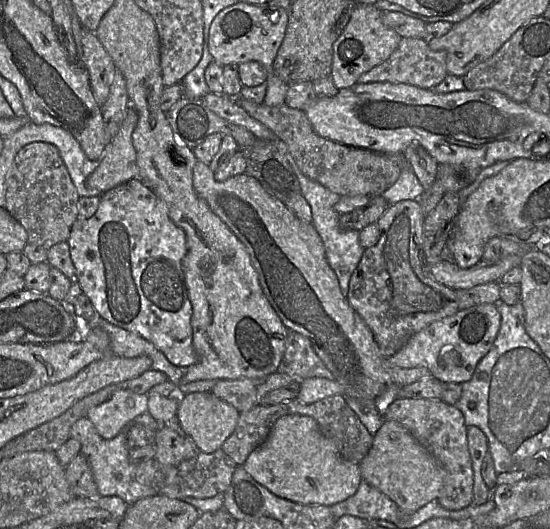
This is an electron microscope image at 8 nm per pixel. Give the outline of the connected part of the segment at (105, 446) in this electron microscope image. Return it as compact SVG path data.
M128 427L112 439L102 438L98 442L82 445L80 453L89 462L99 495L117 496L131 505L142 498L154 496L158 493L155 487L141 484L136 480L136 464L129 459L130 449L127 444L127 430Z

